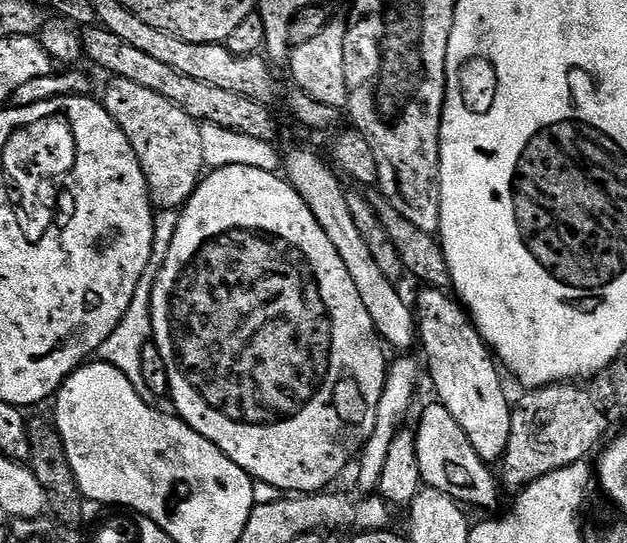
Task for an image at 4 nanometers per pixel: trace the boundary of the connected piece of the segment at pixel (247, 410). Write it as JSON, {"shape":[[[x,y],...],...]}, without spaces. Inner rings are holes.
{"shape":[[[230,165],[229,167],[218,167],[209,170],[201,178],[200,184],[196,186],[196,191],[188,198],[188,202],[184,204],[179,215],[180,220],[176,223],[176,232],[173,233],[172,240],[168,243],[168,252],[163,252],[164,264],[160,272],[156,274],[156,284],[152,290],[152,339],[158,349],[158,353],[162,353],[162,361],[166,361],[166,369],[170,377],[168,389],[170,400],[172,399],[173,405],[176,406],[174,408],[175,414],[183,419],[185,423],[188,423],[190,429],[202,433],[202,437],[206,437],[206,441],[218,445],[218,449],[222,449],[222,453],[226,453],[226,457],[230,457],[230,461],[237,463],[245,473],[252,476],[253,480],[268,482],[278,488],[281,493],[320,493],[325,489],[331,488],[335,484],[332,482],[347,469],[348,462],[351,459],[353,462],[359,456],[364,442],[374,433],[376,410],[384,392],[384,380],[388,378],[390,366],[389,360],[387,358],[384,360],[385,348],[382,346],[380,336],[376,333],[374,321],[370,321],[370,313],[366,311],[366,305],[362,303],[362,297],[358,293],[358,289],[342,261],[342,257],[338,255],[338,249],[334,247],[330,237],[322,229],[322,225],[318,225],[314,213],[310,213],[306,201],[302,201],[302,197],[295,191],[287,178],[281,177],[277,172],[267,171],[266,169],[250,169],[250,165]]]}

